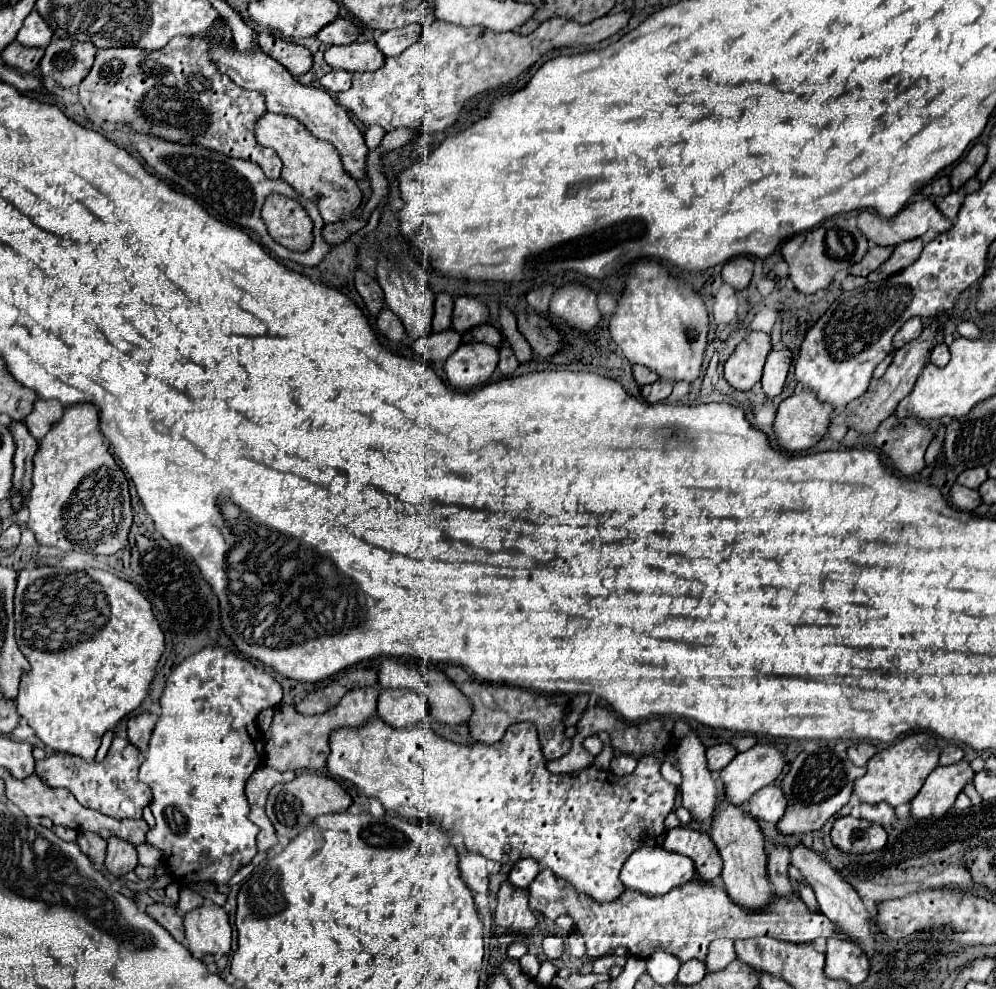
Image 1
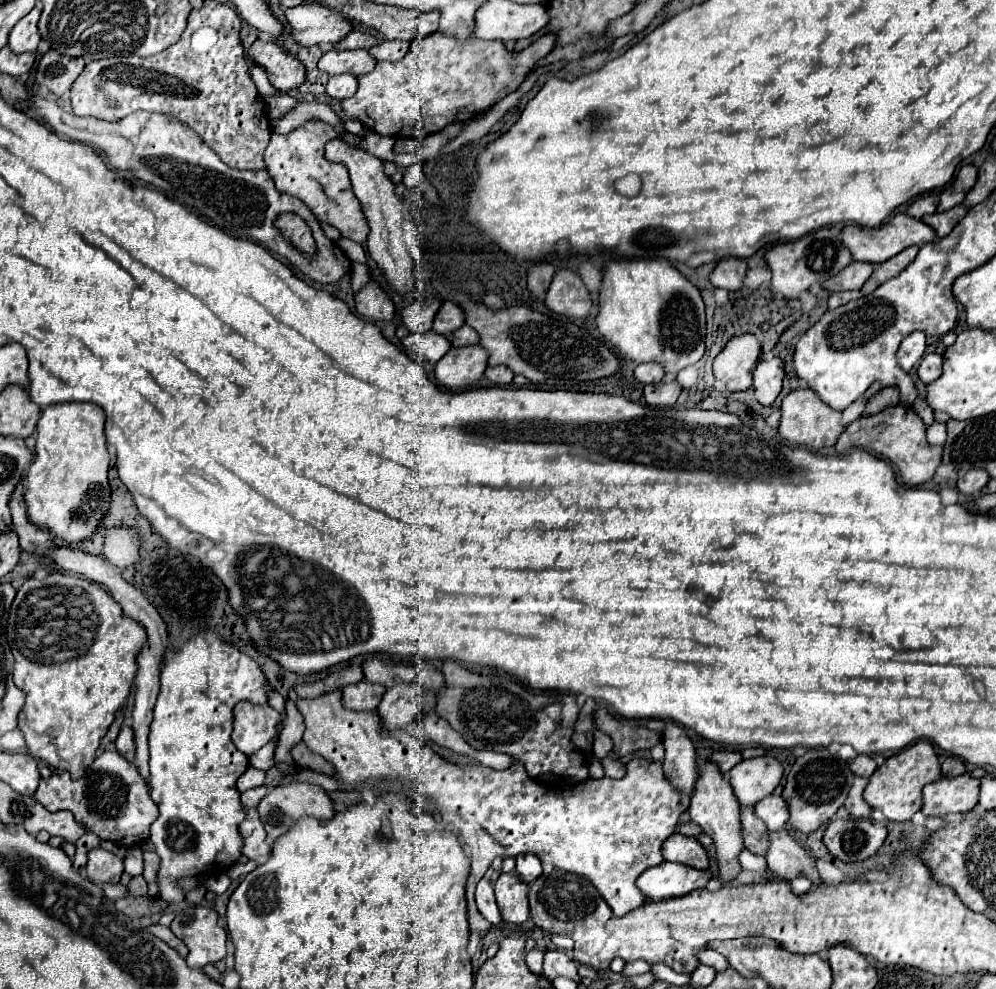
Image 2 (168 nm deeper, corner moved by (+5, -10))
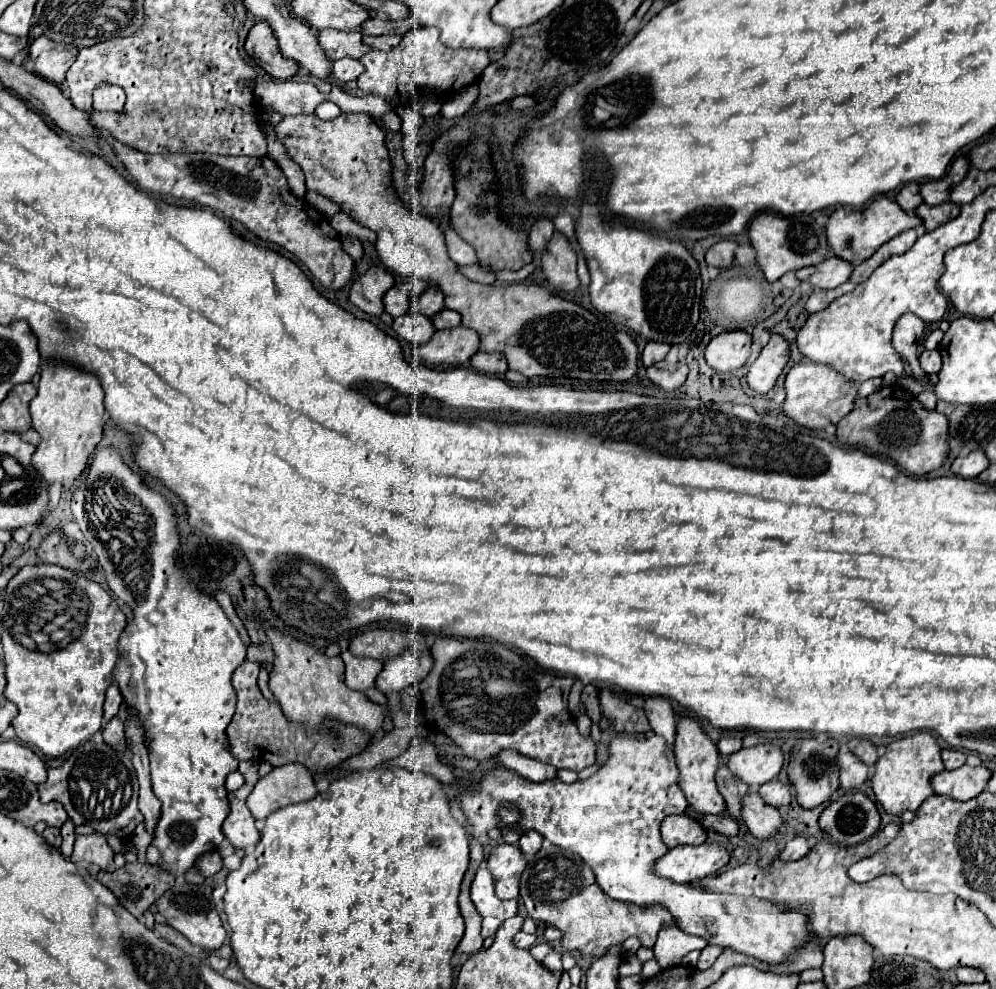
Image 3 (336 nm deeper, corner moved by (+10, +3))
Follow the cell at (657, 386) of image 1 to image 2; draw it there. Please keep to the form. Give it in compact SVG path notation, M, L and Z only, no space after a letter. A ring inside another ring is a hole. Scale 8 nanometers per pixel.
M677 382L647 384L643 390L643 398L651 406L673 406L679 394L681 394L681 386Z

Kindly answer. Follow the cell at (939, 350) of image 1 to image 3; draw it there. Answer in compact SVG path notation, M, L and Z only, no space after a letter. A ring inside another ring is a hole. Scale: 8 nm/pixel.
M922 351L922 355L920 355L920 365L922 365L922 369L924 369L928 375L940 373L940 369L942 369L940 353L938 353L938 351Z

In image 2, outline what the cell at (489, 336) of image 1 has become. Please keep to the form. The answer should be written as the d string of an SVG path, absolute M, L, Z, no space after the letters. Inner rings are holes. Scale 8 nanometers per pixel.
M461 326L461 330L455 330L453 336L451 336L451 344L455 348L461 348L461 346L475 346L479 344L479 334L471 328L471 326Z

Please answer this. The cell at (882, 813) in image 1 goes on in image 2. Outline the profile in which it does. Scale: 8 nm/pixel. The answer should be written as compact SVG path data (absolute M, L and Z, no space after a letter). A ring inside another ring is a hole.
M855 776L853 788L849 790L849 796L847 796L847 802L845 802L845 808L847 808L847 812L849 812L853 818L871 818L871 812L873 812L873 810L867 806L867 802L865 802L863 796L861 796L865 786L867 786L867 780Z

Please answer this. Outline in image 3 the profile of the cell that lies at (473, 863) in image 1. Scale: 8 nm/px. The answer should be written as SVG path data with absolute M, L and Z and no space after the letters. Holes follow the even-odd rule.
M482 865L472 883L472 901L482 915L482 937L494 937L496 929L518 911L518 901L502 901L494 893L494 881L490 871Z

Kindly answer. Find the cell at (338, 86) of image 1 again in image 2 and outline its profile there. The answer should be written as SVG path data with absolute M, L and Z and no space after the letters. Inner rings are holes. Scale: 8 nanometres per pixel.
M339 74L339 76L329 78L325 92L327 92L327 96L331 96L335 100L345 100L355 90L357 90L357 78L353 78L353 74Z

